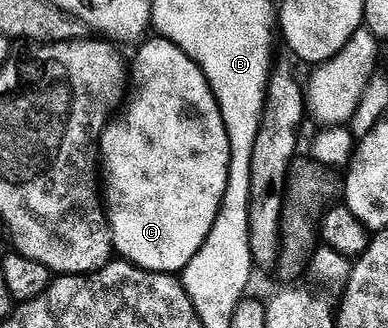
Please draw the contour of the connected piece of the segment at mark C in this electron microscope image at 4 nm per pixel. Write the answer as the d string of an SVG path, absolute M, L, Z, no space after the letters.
M164 38L156 39L146 39L136 49L136 51L138 50L137 57L131 60L131 95L128 97L120 115L110 120L109 125L105 127L104 132L101 134L99 160L103 165L103 203L107 209L109 229L113 235L113 246L116 255L122 260L129 261L136 268L146 268L149 272L177 274L188 266L191 258L195 258L195 254L203 246L205 239L211 234L213 223L219 214L228 186L232 150L229 145L229 135L227 134L227 126L221 113L221 107L211 90L209 79L203 74L203 70L187 53L179 50L179 46L175 46L170 40Z

